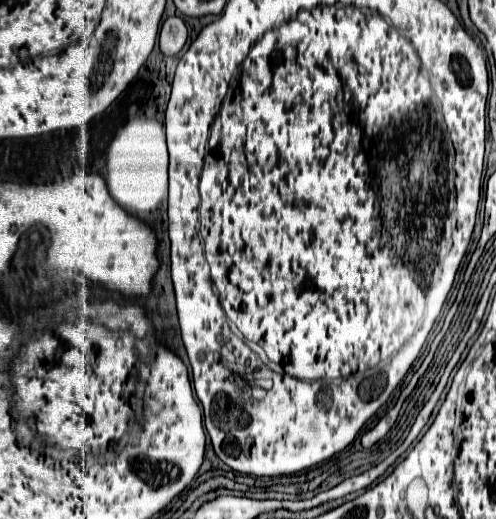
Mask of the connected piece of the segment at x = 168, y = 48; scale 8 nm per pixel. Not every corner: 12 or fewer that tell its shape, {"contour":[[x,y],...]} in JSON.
{"contour":[[168,17],[160,29],[160,51],[176,55],[188,39],[180,17]]}

